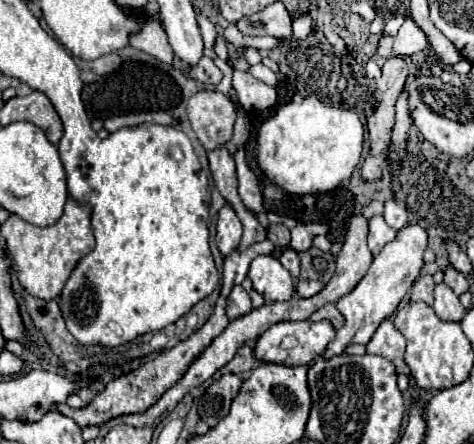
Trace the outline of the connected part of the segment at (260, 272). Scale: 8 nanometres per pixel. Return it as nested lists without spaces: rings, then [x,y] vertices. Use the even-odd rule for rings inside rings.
[[[256,256],[250,264],[248,276],[254,290],[264,296],[266,302],[284,302],[294,296],[294,280],[274,256]]]

